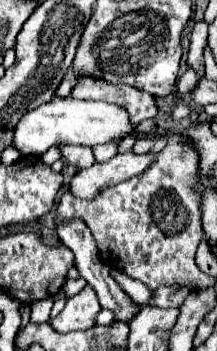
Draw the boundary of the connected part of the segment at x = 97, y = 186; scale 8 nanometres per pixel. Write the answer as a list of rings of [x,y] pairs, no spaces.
[[[133,151],[119,153],[107,163],[97,163],[89,169],[77,171],[69,189],[75,193],[75,197],[91,199],[105,187],[113,187],[121,181],[137,177],[139,173],[145,173],[145,169],[149,169],[155,163],[155,159],[157,153],[145,153],[145,155],[137,155]]]

